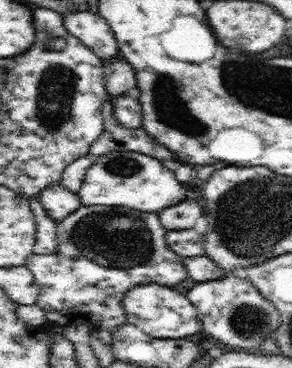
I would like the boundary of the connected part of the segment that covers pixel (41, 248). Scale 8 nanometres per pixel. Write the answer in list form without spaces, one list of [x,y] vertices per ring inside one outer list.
[[[30,198],[30,206],[36,221],[36,240],[33,248],[35,254],[53,254],[57,249],[57,222],[48,216],[39,198]]]

